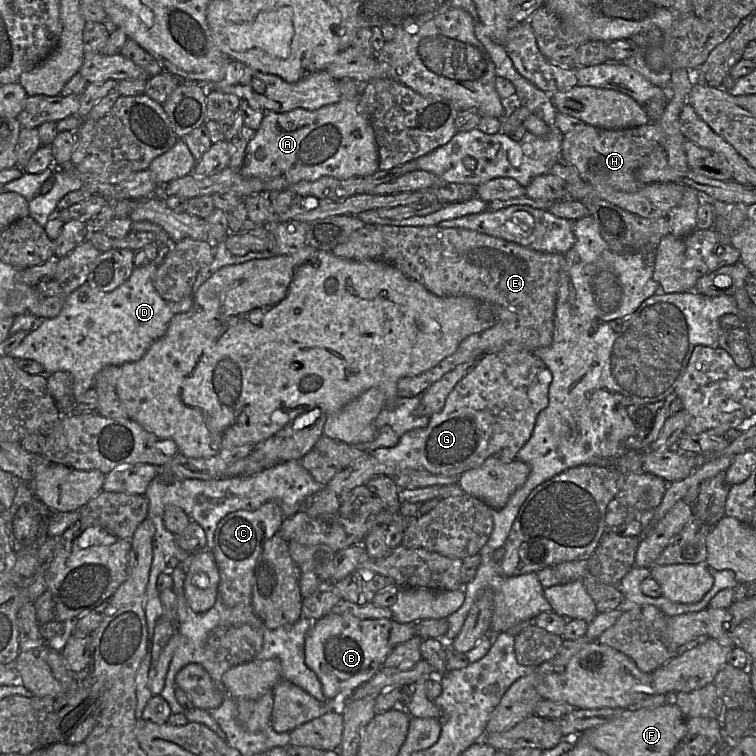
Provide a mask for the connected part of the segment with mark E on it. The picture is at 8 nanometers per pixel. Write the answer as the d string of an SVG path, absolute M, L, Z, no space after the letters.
M368 224L361 229L355 231L351 234L347 241L336 246L332 251L333 255L339 258L353 260L353 261L365 261L374 260L381 261L391 264L398 270L400 270L407 277L421 283L428 291L431 293L442 296L442 297L453 297L453 296L469 296L475 298L481 302L491 305L497 315L497 323L489 329L482 332L472 334L465 338L457 348L457 350L450 356L444 358L433 368L421 373L417 376L407 376L401 378L397 383L397 392L400 397L410 398L426 391L433 383L437 382L442 376L444 376L449 371L455 369L457 366L466 363L470 360L479 360L484 355L499 352L504 349L525 349L533 352L536 348L548 347L551 345L553 340L553 330L554 330L554 316L555 316L555 304L557 298L557 284L560 272L564 266L565 258L564 254L549 254L538 252L513 242L508 242L506 240L482 234L473 230L461 229L461 228L442 228L438 225L428 226L428 227L396 227L388 225L377 225Z

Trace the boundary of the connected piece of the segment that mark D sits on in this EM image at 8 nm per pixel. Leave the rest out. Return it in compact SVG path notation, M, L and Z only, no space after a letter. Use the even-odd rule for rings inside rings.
M224 240L220 241L214 248L213 261L203 267L197 274L192 286L192 295L185 297L179 302L171 302L163 299L159 295L152 282L153 274L169 252L170 247L170 243L159 244L155 259L145 266L134 267L130 277L111 292L100 292L92 289L87 283L84 283L67 296L60 313L54 318L42 320L30 313L20 314L14 317L13 324L9 330L9 336L14 335L20 330L29 331L29 333L9 355L14 359L30 359L40 363L44 368L45 375L58 371L68 372L73 378L73 398L76 403L77 398L93 388L94 377L101 369L108 365L121 366L124 363L140 360L151 344L166 333L172 317L191 309L193 294L218 269L227 265L236 265L250 260L266 259L275 256L269 250L262 252L249 251L244 255L233 255L226 248ZM80 294L85 294L87 300L81 301L79 299Z

